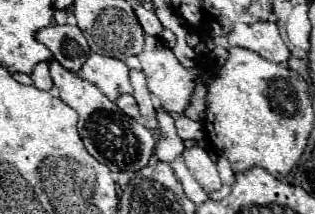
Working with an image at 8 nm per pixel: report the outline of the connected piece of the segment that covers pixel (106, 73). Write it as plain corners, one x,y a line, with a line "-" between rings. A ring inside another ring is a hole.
89,54
83,66
77,70
77,76
93,82
113,102
121,94
133,94
133,88
129,82
129,68
121,60
111,56

